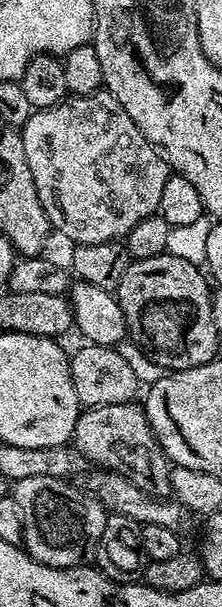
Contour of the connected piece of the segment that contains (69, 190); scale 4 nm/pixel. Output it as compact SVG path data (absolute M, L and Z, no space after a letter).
M101 90L85 96L69 94L54 106L35 109L29 120L24 123L24 127L19 129L19 133L26 150L26 166L30 166L30 178L34 178L34 190L38 190L38 202L42 202L42 210L46 210L48 220L59 221L59 216L64 219L64 232L72 239L72 242L76 244L97 244L111 240L123 241L130 234L130 230L134 230L134 226L138 226L138 222L142 222L142 218L159 213L162 189L166 187L170 175L170 165L158 149L146 139L142 130L138 130L138 126L134 126L134 118L130 118L130 114L126 114L126 110L122 110L122 106L112 97L111 92Z

